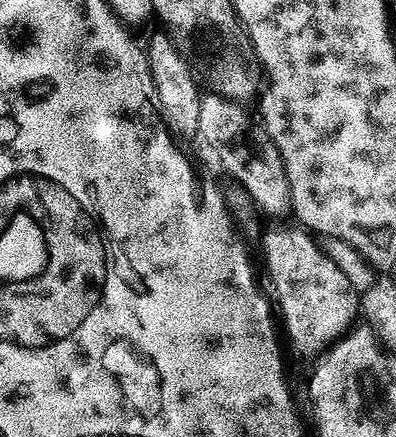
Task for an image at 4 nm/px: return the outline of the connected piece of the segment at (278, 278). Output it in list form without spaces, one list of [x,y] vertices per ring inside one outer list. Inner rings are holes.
[[[301,227],[273,228],[277,229],[267,230],[261,241],[261,253],[265,256],[265,269],[281,308],[279,321],[285,324],[290,343],[313,359],[350,332],[352,321],[359,317],[359,293],[347,283],[347,275],[323,255],[320,244],[310,232]]]

